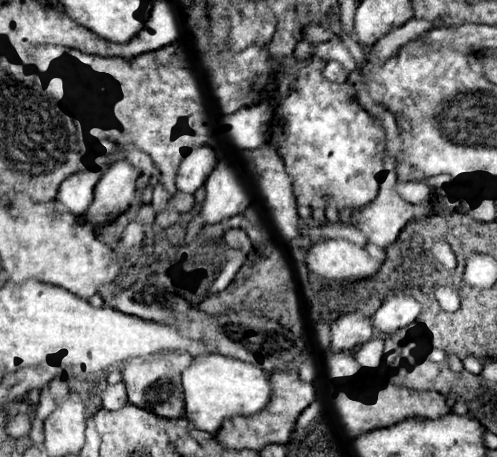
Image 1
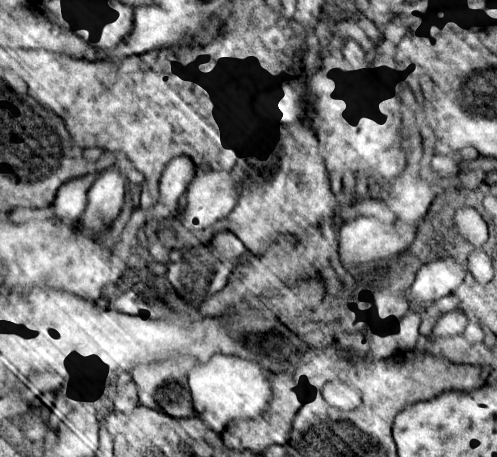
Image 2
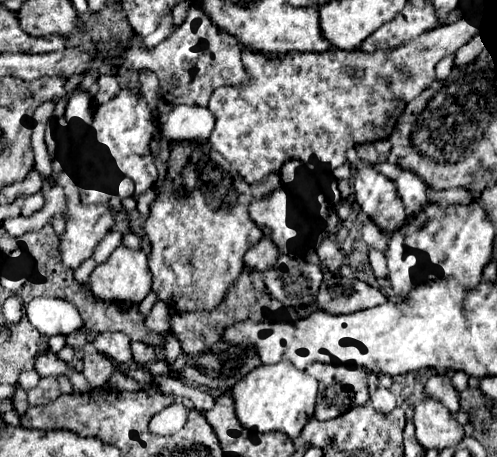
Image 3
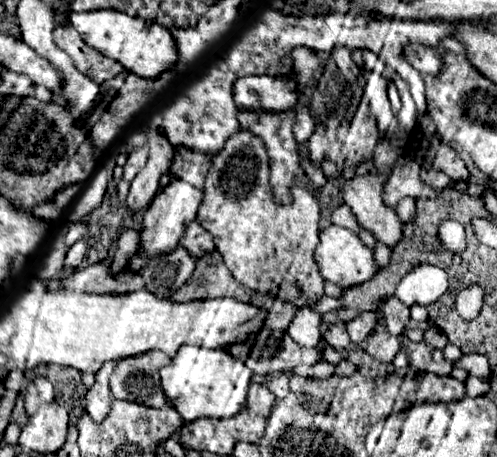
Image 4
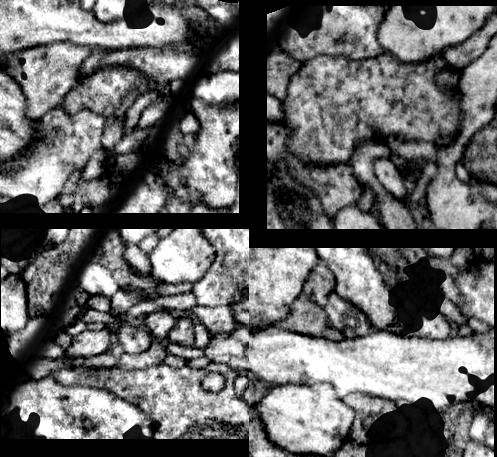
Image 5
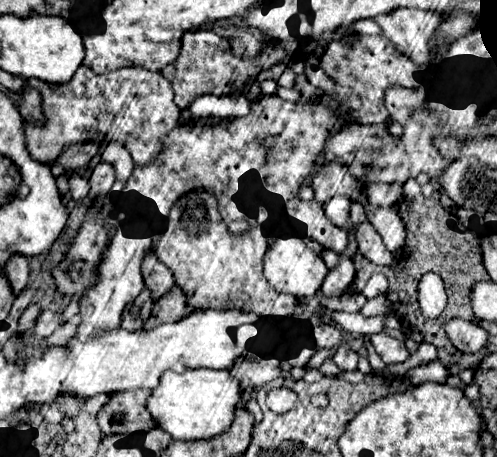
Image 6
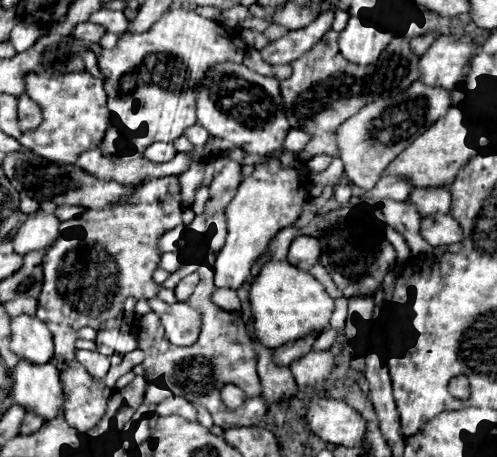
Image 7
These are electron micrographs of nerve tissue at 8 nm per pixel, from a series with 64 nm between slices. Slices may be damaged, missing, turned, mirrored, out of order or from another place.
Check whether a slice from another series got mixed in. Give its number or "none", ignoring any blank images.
7

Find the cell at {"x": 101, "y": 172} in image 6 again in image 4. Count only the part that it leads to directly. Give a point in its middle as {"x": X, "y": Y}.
{"x": 137, "y": 159}

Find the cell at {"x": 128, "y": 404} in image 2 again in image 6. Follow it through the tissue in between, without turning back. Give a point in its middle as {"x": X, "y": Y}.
{"x": 83, "y": 442}

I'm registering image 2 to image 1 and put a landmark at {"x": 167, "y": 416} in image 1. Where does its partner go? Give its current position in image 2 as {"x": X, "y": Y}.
{"x": 176, "y": 416}

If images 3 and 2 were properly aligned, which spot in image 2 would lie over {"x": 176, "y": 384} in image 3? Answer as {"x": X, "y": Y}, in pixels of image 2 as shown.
{"x": 329, "y": 362}

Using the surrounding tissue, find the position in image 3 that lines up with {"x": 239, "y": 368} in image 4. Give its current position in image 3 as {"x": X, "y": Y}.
{"x": 236, "y": 387}

